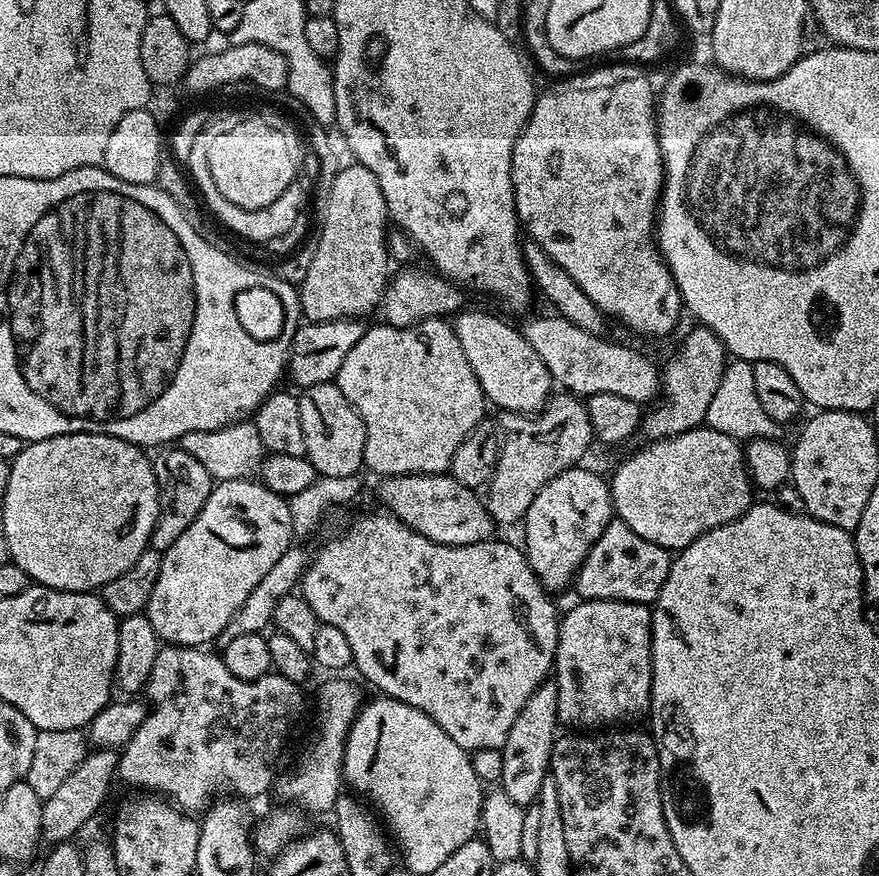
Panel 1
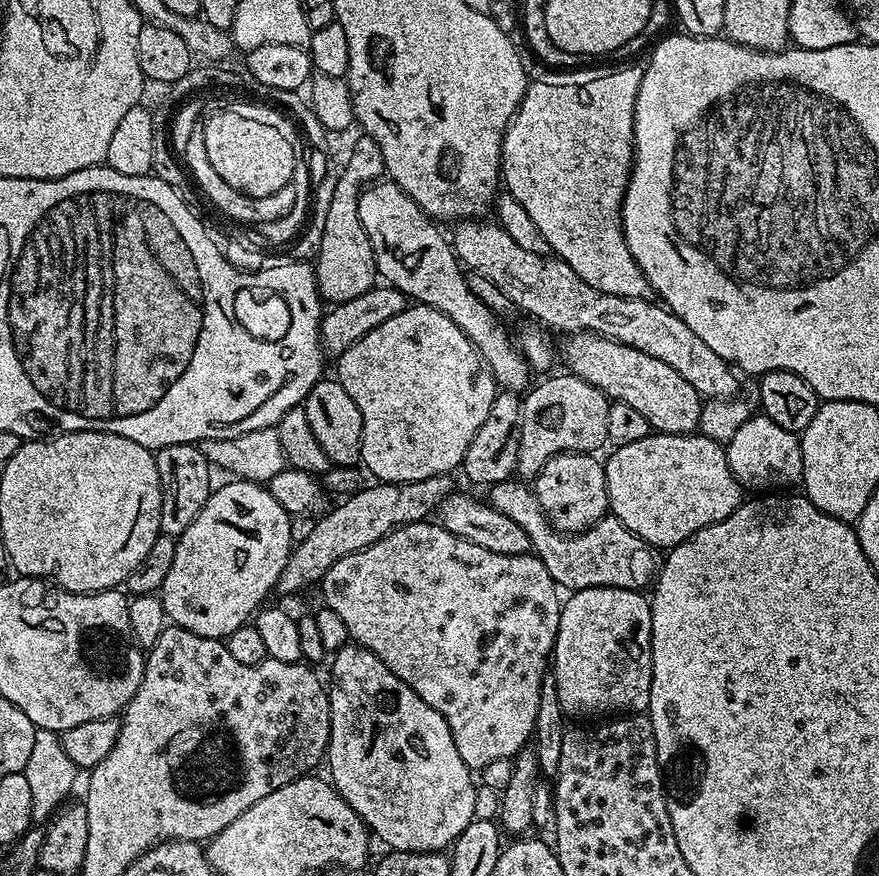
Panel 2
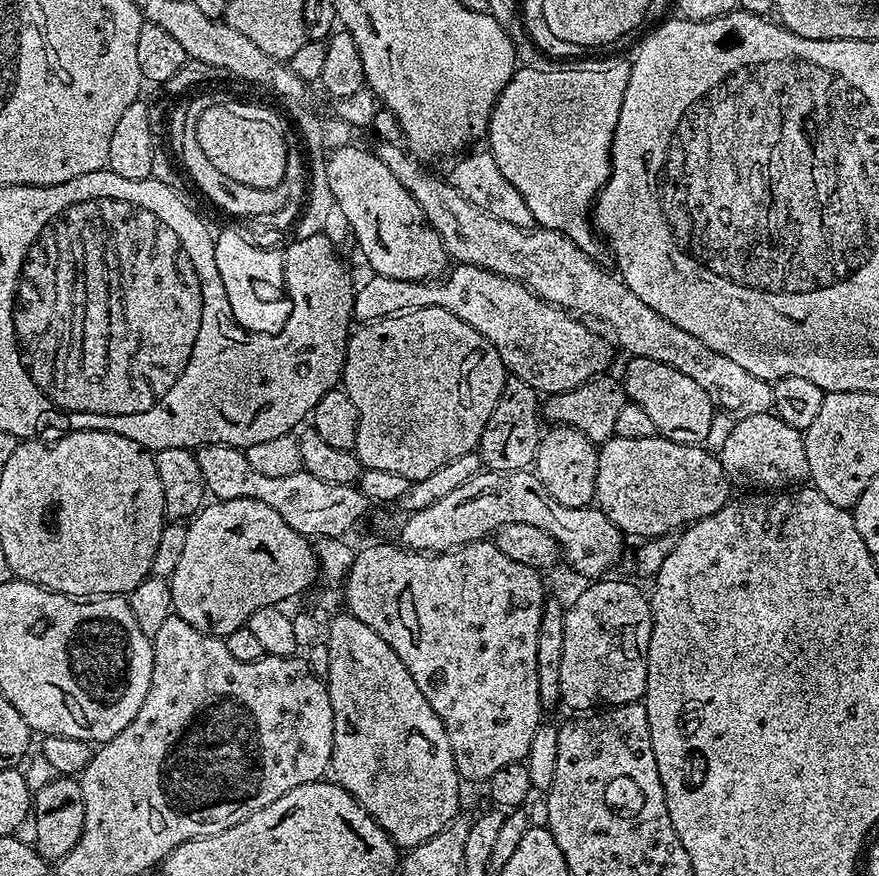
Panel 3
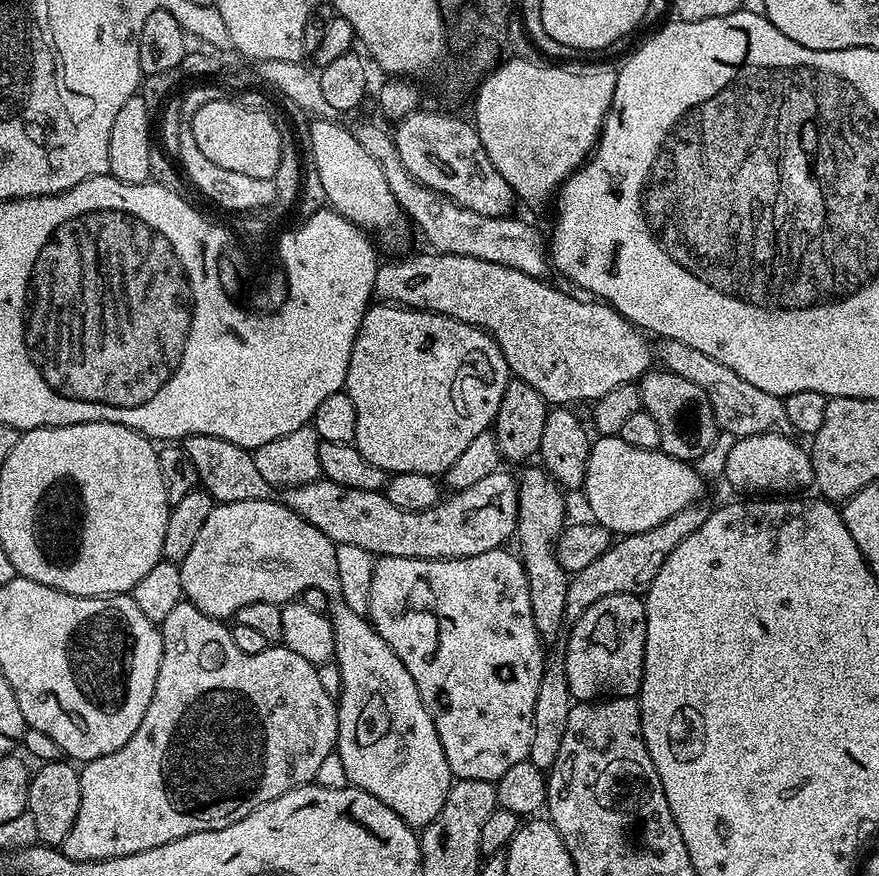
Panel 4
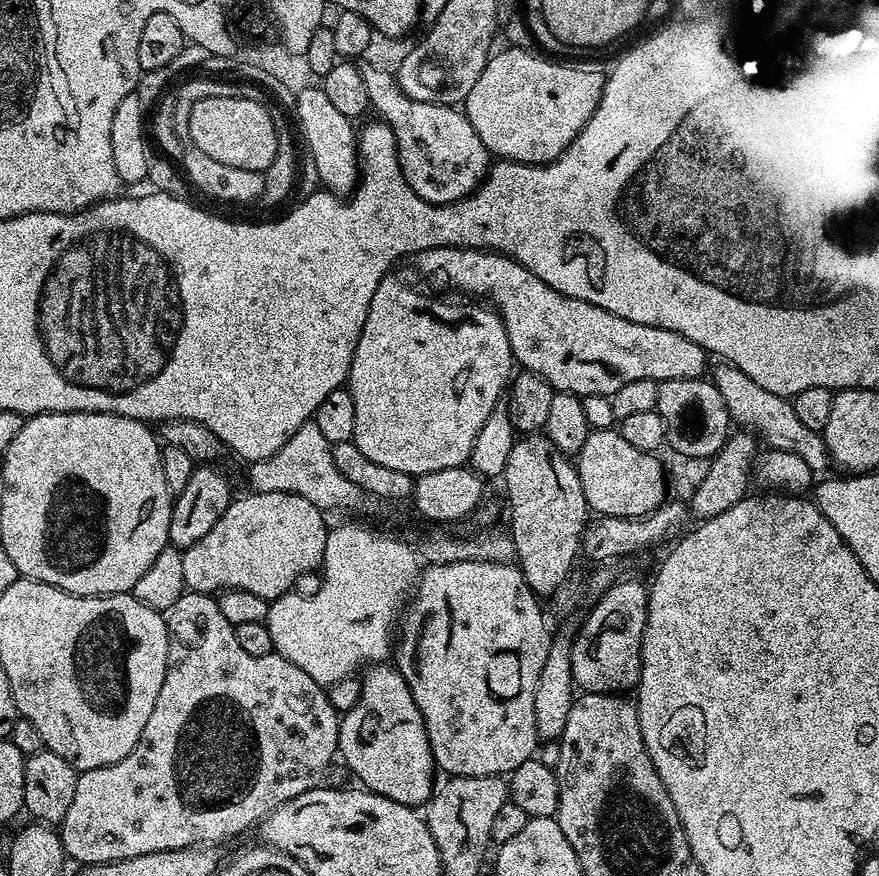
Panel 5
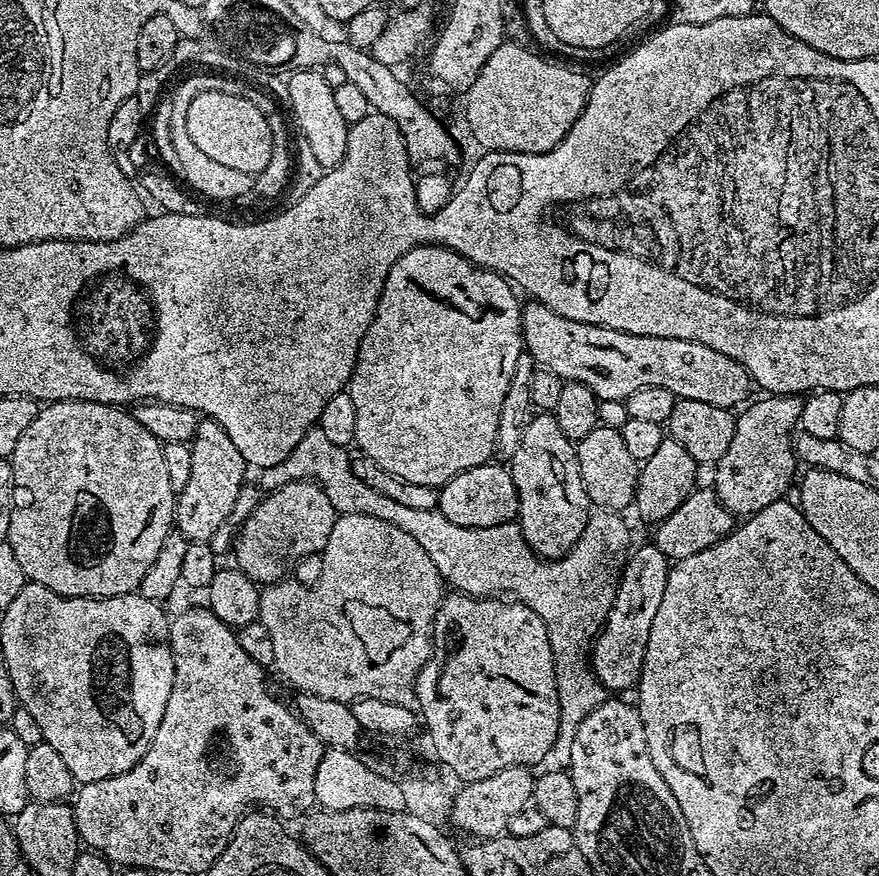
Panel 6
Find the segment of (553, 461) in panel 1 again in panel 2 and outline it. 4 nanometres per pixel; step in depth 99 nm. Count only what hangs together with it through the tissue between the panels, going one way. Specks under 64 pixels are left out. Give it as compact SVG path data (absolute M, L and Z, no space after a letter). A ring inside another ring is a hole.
M571 374L564 376L543 377L541 384L533 383L523 393L520 401L520 441L518 442L518 454L516 455L516 472L524 478L534 478L546 466L546 462L559 454L559 452L586 452L589 454L599 453L600 447L608 444L606 434L607 409L610 403L606 394L598 390L598 386L590 386L590 382L582 382L582 378Z

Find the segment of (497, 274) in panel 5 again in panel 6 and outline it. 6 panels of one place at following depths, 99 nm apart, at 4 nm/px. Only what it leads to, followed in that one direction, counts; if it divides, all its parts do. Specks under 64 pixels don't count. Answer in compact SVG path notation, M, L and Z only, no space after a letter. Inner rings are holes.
M535 302L523 305L520 331L527 355L539 367L550 370L565 382L584 384L597 401L622 402L642 386L662 386L662 390L670 390L679 399L710 402L712 406L729 410L749 399L748 371L734 362L734 358L726 358L726 354L718 354L718 350L710 350L710 346L702 346L693 340L643 336L574 322L562 318L562 314L554 314L554 310L545 304Z

